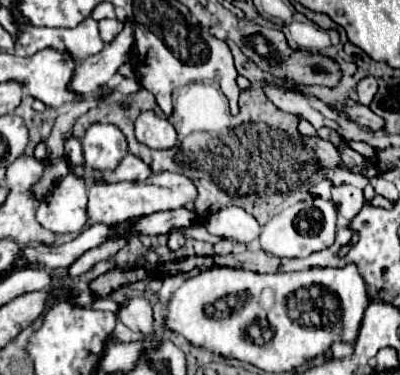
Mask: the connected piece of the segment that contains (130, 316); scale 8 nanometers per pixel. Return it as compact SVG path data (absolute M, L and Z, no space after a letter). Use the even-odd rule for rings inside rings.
M134 297L128 299L120 311L118 311L122 323L132 329L140 331L144 337L152 337L154 331L154 317L152 317L152 305L144 297Z

